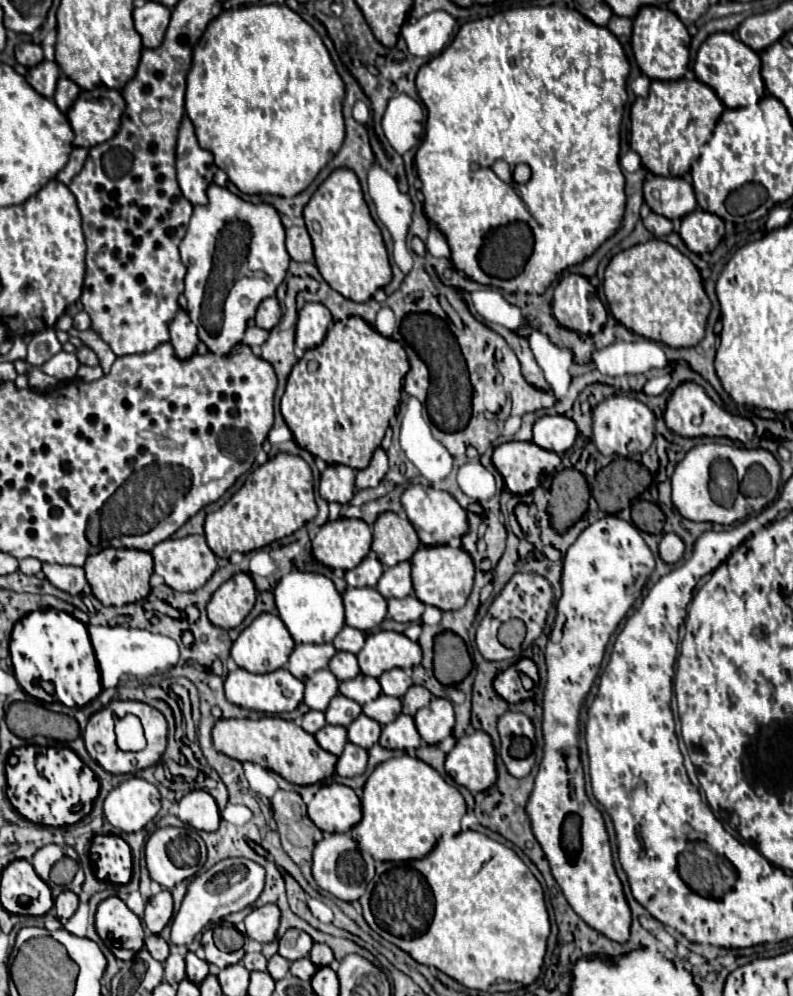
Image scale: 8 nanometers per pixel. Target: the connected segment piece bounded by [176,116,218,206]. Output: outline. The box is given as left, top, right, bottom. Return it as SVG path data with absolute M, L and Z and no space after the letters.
M188 116L182 118L178 146L176 146L176 170L178 170L178 184L182 194L196 206L206 204L206 186L210 186L216 166L214 156L200 148L194 126Z

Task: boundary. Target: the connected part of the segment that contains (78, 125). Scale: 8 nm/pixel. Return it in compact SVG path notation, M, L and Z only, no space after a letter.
M100 86L92 92L82 92L68 112L68 120L74 130L74 146L92 148L96 144L110 140L120 128L120 118L122 118L124 108L126 108L126 102L118 90L108 90Z

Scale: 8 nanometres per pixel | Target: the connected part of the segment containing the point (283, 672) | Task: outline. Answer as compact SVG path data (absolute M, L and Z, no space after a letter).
M238 668L228 674L224 682L224 692L226 698L246 710L254 712L266 712L266 714L282 714L282 712L292 712L304 698L304 684L294 678L286 668L274 670L270 674L252 674L244 668Z

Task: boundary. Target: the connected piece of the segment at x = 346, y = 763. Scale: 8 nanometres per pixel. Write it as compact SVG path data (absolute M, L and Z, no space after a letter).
M348 742L342 756L338 758L336 774L354 778L354 776L360 776L366 770L366 764L368 764L368 752L364 748L354 746L352 742Z

